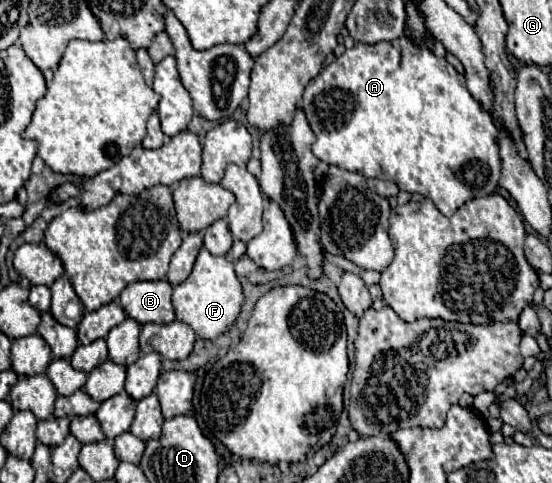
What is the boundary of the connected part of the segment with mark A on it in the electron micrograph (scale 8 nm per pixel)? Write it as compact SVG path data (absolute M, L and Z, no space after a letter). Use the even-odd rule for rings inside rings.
M399 37L395 41L381 41L375 45L365 45L365 43L355 43L351 49L347 49L343 55L335 57L335 61L331 65L327 65L315 79L311 79L311 83L305 87L303 93L303 111L307 115L307 121L317 137L317 141L313 143L313 153L329 163L329 165L337 165L337 167L345 167L347 171L357 171L365 177L377 177L377 179L387 179L393 181L399 189L407 191L407 193L421 193L427 195L429 191L429 199L435 203L435 207L451 217L459 207L463 207L467 201L475 199L475 197L489 197L495 195L499 189L499 179L501 179L501 155L499 155L499 131L493 123L493 117L489 115L489 111L485 111L481 107L481 103L467 91L465 87L465 77L459 75L455 71L455 67L451 63L447 63L443 57L433 55L433 51L425 45L415 45L409 37Z

